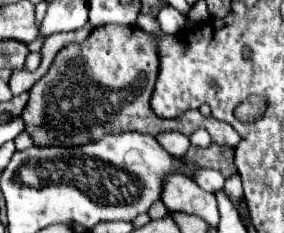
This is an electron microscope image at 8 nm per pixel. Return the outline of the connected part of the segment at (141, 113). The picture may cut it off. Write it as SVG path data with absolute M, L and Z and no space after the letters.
M102 25L92 29L86 41L66 45L54 57L48 73L34 83L28 91L30 99L22 111L22 119L26 125L28 135L32 137L36 147L80 147L88 145L90 141L98 141L108 133L120 131L138 131L146 135L158 135L162 131L179 131L184 135L192 135L196 129L206 129L214 143L232 145L236 147L240 135L232 125L220 121L216 117L204 117L200 111L188 111L176 119L160 119L150 109L148 101L148 81L156 81L160 73L160 53L158 53L158 39L154 33L144 33L136 25L122 27L122 25Z

